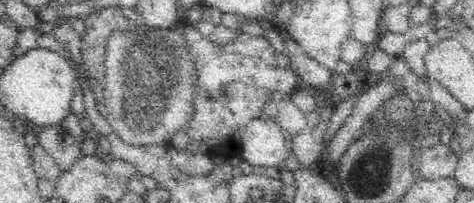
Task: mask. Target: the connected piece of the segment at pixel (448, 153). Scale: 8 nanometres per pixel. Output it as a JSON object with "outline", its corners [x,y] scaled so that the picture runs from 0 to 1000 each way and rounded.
{"outline":[[[905,709],[888,734],[890,788],[882,823],[888,882],[924,882],[945,872],[960,882],[960,828],[966,768],[947,709]]]}

